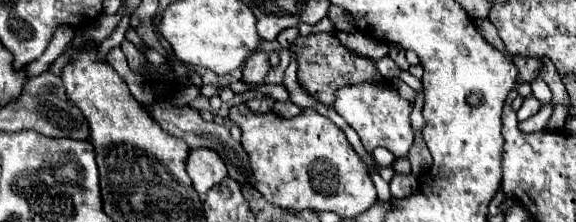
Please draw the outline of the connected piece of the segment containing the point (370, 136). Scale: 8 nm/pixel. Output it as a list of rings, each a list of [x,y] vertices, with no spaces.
[[[359,82],[355,86],[343,86],[335,92],[335,112],[345,118],[345,122],[359,134],[365,150],[371,154],[377,146],[391,150],[397,158],[407,156],[413,144],[413,130],[409,122],[411,102],[399,96],[399,92],[383,82],[381,86],[375,82]]]

